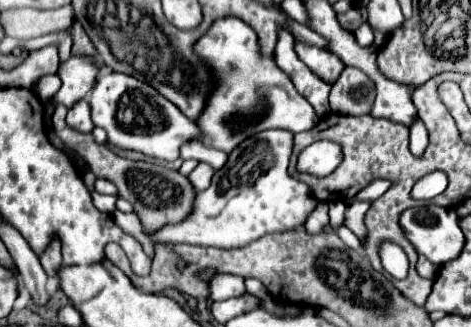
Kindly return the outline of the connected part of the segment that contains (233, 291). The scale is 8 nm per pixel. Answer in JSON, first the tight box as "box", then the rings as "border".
{"box":[209,275,247,297],"border":[[[215,275],[209,289],[211,297],[241,297],[247,293],[243,279],[237,275]]]}

